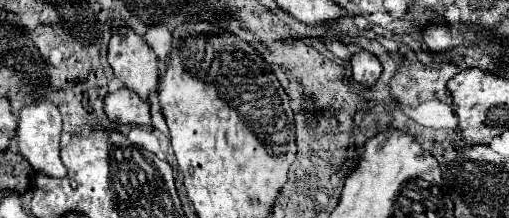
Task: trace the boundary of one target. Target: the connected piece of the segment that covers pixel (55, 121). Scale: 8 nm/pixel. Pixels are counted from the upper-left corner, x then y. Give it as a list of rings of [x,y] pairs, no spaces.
[[[43,101],[21,109],[19,127],[17,127],[17,145],[19,145],[19,153],[31,163],[31,167],[37,173],[57,179],[67,177],[67,169],[59,159],[59,137],[61,137],[61,115],[55,105]]]

